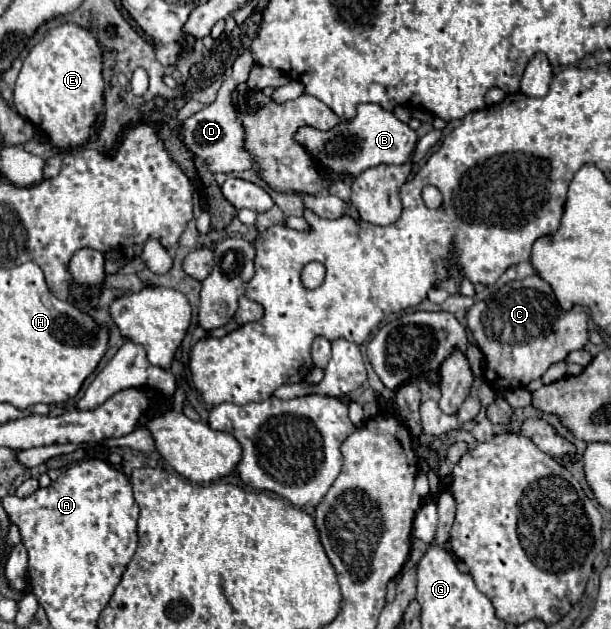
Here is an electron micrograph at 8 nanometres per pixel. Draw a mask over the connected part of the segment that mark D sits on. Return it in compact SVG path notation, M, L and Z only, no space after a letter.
M246 49L236 59L236 63L232 67L232 75L220 87L216 101L212 105L204 107L202 111L194 113L192 117L188 117L182 123L180 131L178 131L178 137L184 143L184 147L192 155L200 157L206 163L206 167L208 167L210 173L238 173L238 171L244 171L244 169L252 169L254 167L254 161L252 161L250 153L244 149L244 131L242 131L242 125L236 119L236 109L234 109L232 99L230 99L230 93L234 93L236 85L238 83L244 83L248 79L248 73L250 73L250 67L252 65L254 65L254 61L250 57L250 51Z

